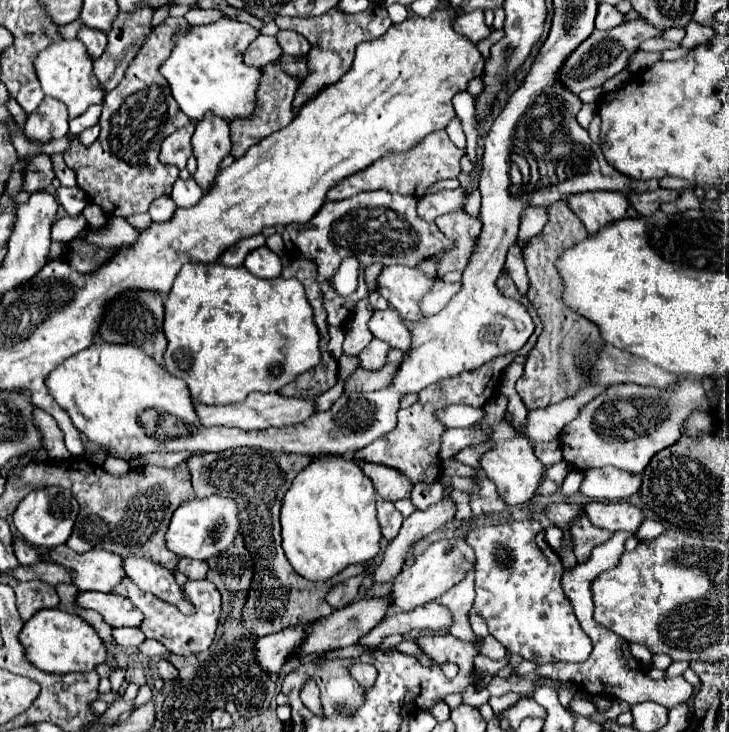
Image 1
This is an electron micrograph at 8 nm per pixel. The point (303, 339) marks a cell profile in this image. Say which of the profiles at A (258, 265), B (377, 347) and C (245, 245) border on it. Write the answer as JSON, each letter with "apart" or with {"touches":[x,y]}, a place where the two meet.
{"A":{"touches":[256,275]},"B":"apart","C":{"touches":[229,265]}}

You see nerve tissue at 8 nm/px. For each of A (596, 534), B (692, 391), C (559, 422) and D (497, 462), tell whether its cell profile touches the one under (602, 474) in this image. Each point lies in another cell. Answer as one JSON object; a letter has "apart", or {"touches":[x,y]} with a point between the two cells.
{"A":"apart","B":{"touches":[614,467]},"C":"apart","D":"apart"}

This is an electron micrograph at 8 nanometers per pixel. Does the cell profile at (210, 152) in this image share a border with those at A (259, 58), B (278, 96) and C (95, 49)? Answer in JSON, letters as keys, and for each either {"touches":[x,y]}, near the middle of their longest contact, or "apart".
{"A":"apart","B":{"touches":[230,138]},"C":"apart"}

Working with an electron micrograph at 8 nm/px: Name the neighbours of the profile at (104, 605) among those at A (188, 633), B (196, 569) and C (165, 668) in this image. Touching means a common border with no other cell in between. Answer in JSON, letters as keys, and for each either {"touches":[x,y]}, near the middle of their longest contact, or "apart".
{"A":{"touches":[133,604]},"B":"apart","C":"apart"}

